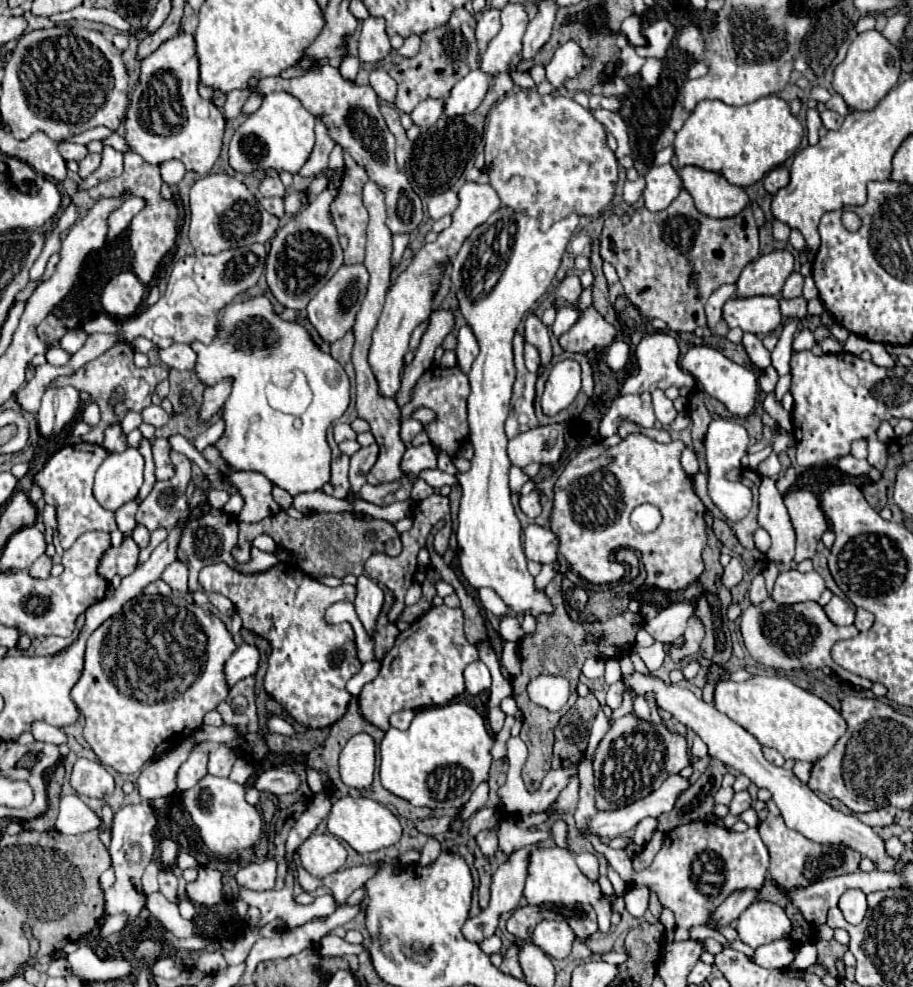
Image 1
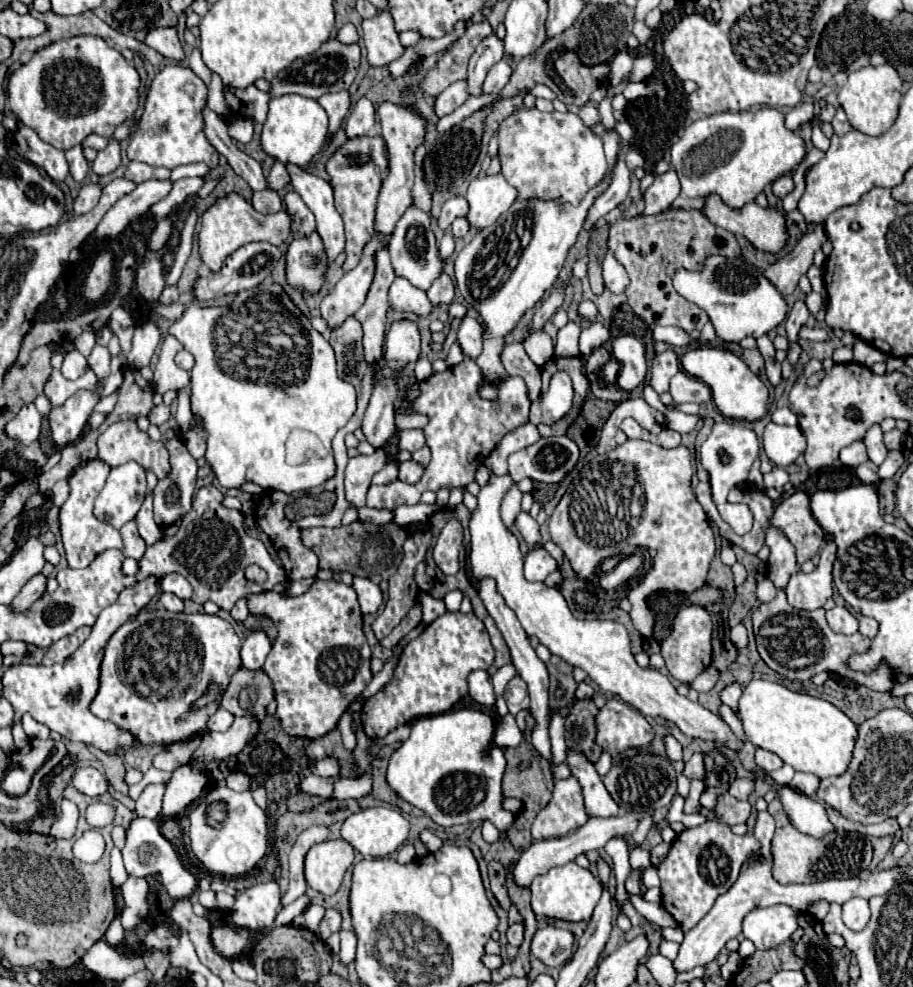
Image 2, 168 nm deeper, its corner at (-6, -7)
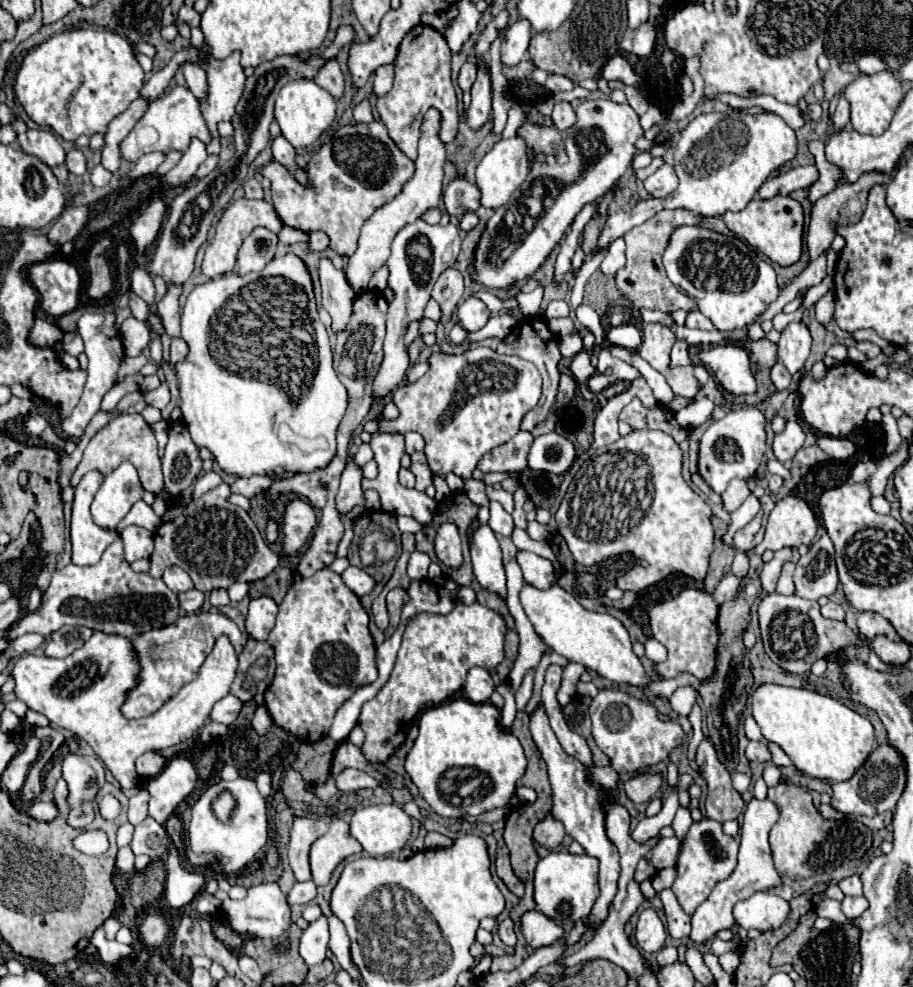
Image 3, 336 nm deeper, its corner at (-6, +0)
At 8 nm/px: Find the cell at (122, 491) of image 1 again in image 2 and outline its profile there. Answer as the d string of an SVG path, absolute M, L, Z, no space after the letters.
M124 463L110 471L108 481L94 503L94 515L100 521L120 529L136 517L146 497L146 471L138 463Z

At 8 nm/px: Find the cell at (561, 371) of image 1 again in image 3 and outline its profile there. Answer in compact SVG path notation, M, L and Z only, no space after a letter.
M526 318L524 322L520 322L520 324L500 342L500 346L498 346L496 352L500 352L500 354L514 354L514 356L520 356L520 358L524 358L524 360L530 360L530 362L534 362L534 364L538 366L538 370L540 370L540 374L542 374L542 380L544 380L542 398L540 398L538 406L536 406L534 410L530 410L530 412L524 416L524 420L522 420L522 428L524 428L524 430L534 430L534 426L548 416L548 412L550 412L550 402L554 402L554 400L556 400L556 394L558 394L558 382L560 382L558 362L562 360L562 356L560 356L560 352L558 352L558 342L556 342L556 338L554 338L554 334L548 330L546 320L542 320L542 318Z

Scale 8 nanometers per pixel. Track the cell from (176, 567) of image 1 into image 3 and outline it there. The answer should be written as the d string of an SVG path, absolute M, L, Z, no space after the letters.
M168 566L164 570L164 582L172 592L188 592L194 588L190 576L180 568L180 566Z

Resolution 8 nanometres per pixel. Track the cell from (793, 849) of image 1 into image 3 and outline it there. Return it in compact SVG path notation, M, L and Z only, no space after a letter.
M782 782L768 790L768 800L772 800L780 810L780 818L770 832L770 846L774 854L774 866L782 876L828 876L850 860L860 860L872 846L870 828L854 818L826 820L812 804L812 796L806 788Z

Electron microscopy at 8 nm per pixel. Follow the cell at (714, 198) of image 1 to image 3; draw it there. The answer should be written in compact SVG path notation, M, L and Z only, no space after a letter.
M774 196L768 200L754 198L748 202L748 206L740 212L726 212L722 214L724 224L740 238L746 238L746 242L756 248L758 252L766 254L772 262L780 266L790 266L798 262L802 254L802 230L804 230L804 216L802 206L786 196Z

